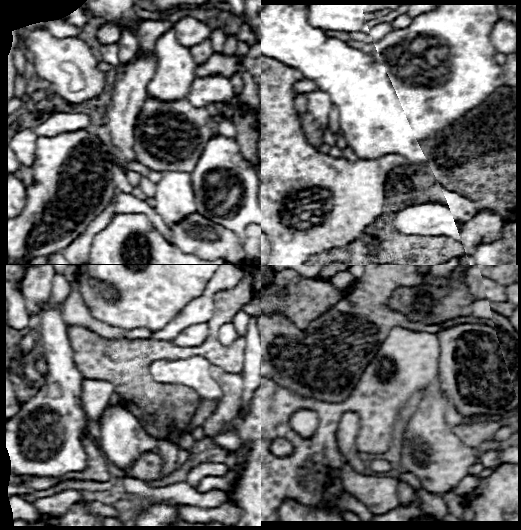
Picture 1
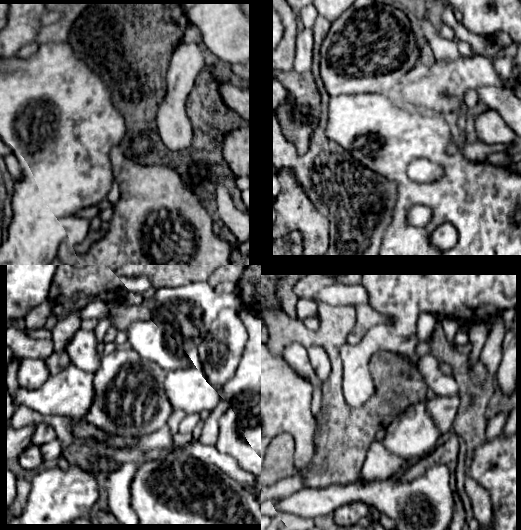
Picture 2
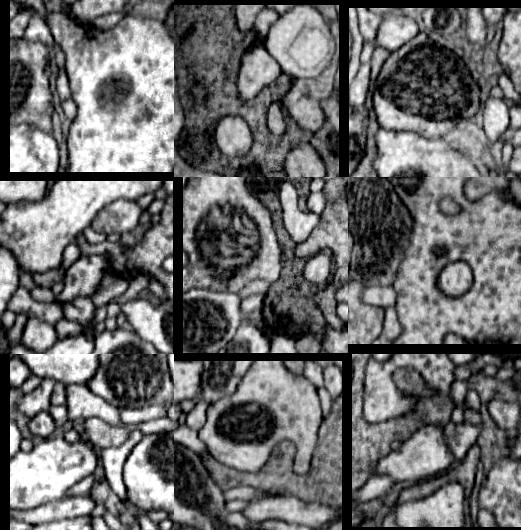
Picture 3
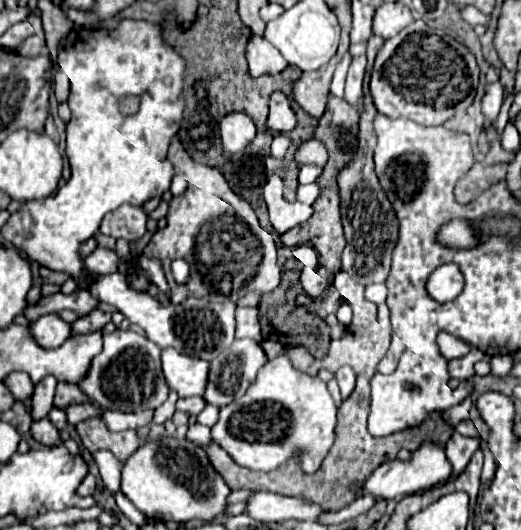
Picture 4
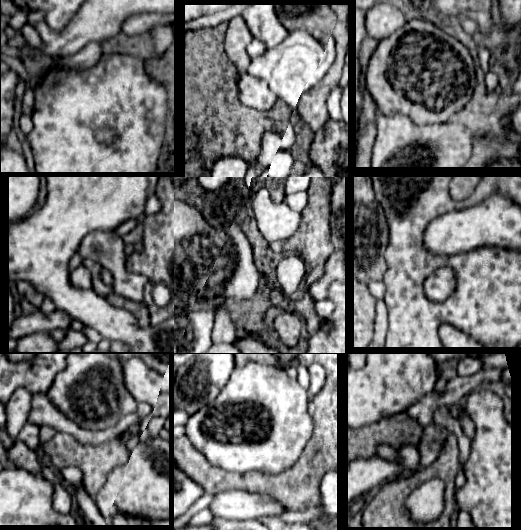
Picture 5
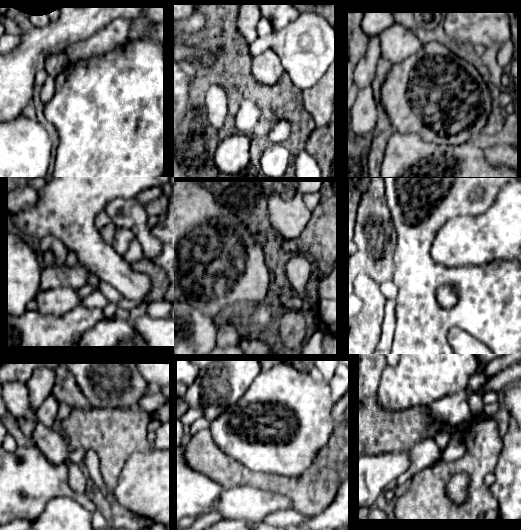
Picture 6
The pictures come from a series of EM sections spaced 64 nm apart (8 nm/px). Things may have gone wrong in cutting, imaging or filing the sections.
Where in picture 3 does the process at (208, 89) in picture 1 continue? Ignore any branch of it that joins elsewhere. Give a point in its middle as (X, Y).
(82, 311)

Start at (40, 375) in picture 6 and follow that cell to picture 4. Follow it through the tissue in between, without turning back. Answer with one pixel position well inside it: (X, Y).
(44, 394)

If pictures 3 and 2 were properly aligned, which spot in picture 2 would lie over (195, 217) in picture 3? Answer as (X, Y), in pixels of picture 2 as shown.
(134, 227)

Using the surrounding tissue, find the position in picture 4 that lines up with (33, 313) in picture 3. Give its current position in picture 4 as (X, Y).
(41, 316)

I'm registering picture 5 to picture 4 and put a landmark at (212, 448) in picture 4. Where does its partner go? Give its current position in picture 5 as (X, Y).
(186, 450)

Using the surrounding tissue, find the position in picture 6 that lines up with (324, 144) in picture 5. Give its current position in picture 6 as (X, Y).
(321, 139)

